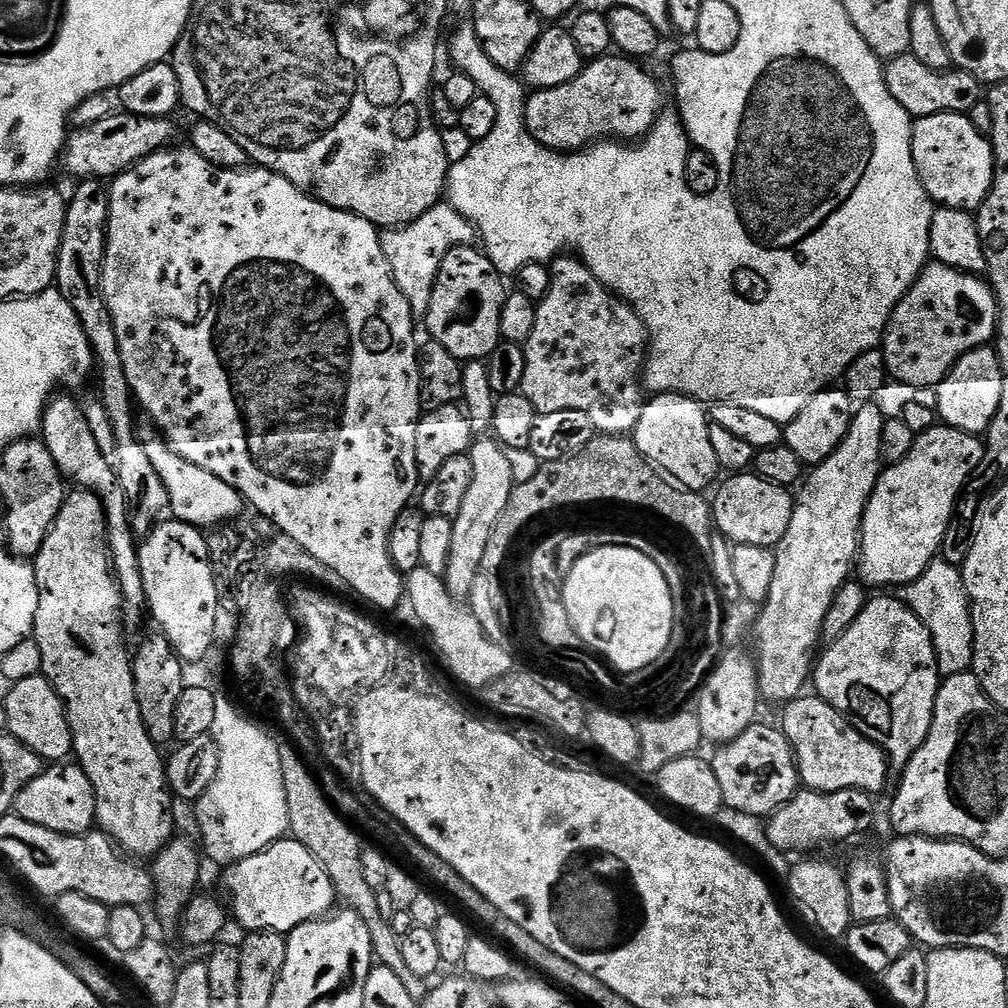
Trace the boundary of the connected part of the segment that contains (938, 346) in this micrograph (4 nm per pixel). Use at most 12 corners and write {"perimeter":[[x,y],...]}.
{"perimeter":[[930,262],[892,311],[889,377],[935,388],[993,343],[987,279]]}

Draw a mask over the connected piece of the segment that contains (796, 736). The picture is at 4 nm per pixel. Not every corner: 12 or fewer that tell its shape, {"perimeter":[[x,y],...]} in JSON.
{"perimeter":[[801,694],[782,731],[813,792],[877,794],[883,750],[830,702]]}

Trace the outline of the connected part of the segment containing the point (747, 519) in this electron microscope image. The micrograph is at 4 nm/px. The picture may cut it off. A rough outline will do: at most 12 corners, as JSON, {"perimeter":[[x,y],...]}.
{"perimeter":[[732,474],[711,501],[733,545],[775,549],[790,530],[793,493]]}

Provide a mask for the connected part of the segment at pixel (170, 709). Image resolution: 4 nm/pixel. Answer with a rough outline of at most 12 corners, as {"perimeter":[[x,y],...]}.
{"perimeter":[[163,634],[135,645],[134,694],[152,741],[174,737],[184,668]]}

